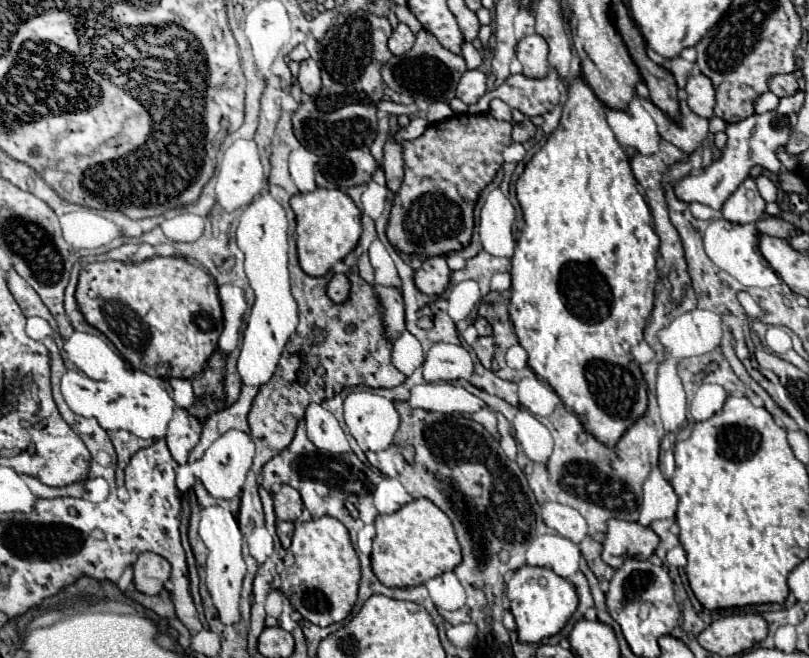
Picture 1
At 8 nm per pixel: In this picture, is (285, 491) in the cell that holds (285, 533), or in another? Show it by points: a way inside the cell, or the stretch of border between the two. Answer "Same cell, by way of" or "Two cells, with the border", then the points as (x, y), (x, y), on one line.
Two cells, with the border (277, 519), (295, 523)

